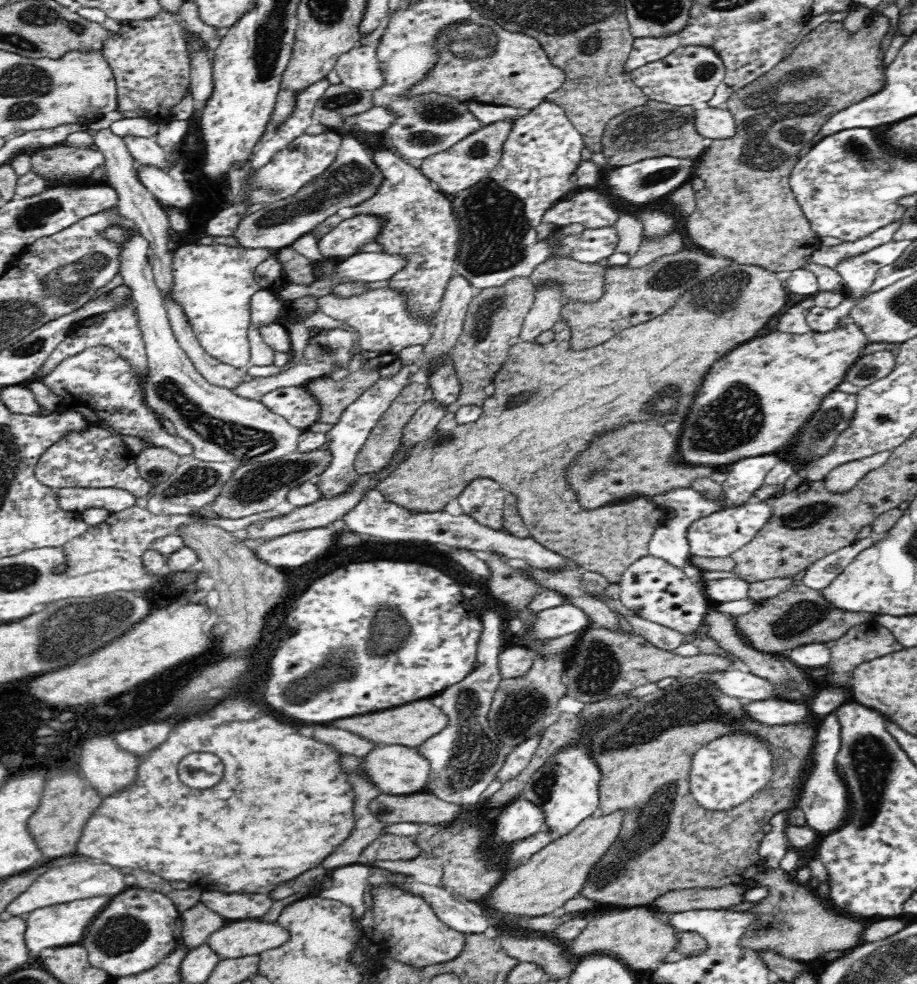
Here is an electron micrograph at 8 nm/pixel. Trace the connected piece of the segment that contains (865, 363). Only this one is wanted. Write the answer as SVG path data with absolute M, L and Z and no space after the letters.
M878 352L869 356L862 356L846 372L846 382L855 386L866 388L866 386L881 380L890 374L895 367L896 356L892 352Z

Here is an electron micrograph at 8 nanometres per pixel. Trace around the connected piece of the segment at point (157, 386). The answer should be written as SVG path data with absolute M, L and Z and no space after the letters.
M110 225L101 232L106 240L119 244L121 248L120 276L123 284L127 284L131 290L132 300L135 301L139 317L139 326L142 330L142 339L148 358L148 374L143 382L145 403L153 410L159 418L170 420L176 429L177 436L187 440L193 448L192 457L197 460L209 462L224 462L233 465L235 468L247 462L267 459L270 462L279 460L280 457L291 456L298 448L298 438L303 429L296 428L283 416L273 413L262 401L250 400L246 397L237 396L232 390L216 387L207 382L198 372L194 363L186 355L186 352L179 346L171 328L164 305L162 293L156 285L152 265L148 263L149 242L137 229L126 229L122 225Z

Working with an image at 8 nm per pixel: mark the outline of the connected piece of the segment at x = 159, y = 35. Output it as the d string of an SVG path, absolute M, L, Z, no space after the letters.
M184 2L177 13L161 8L152 18L126 22L122 28L106 38L102 53L113 70L118 91L118 108L122 119L148 118L154 123L172 120L170 108L182 98L190 96L190 49L188 34L195 34L208 46L210 40L220 40L224 31L206 25L198 16L198 5Z

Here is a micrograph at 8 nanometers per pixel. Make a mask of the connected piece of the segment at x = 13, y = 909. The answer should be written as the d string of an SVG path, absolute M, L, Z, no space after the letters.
M74 862L62 867L51 867L46 872L41 872L37 880L34 881L24 894L20 894L8 910L10 916L20 916L26 912L32 912L36 908L46 908L54 904L66 904L72 900L82 900L90 896L116 896L128 888L124 882L124 872L119 868L114 868L110 864L94 864L90 862Z

